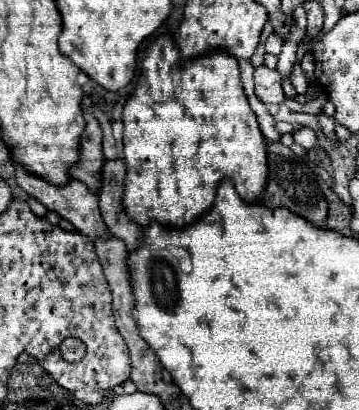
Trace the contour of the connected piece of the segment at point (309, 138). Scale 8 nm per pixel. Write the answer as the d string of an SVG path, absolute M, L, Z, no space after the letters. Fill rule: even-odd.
M299 128L293 132L293 138L297 144L301 144L305 150L311 150L317 144L317 136L311 128Z

